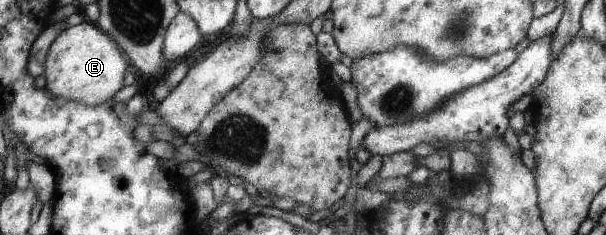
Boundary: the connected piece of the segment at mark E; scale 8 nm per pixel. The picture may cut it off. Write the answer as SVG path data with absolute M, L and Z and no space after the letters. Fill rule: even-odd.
M84 19L82 23L64 30L52 46L42 82L55 96L95 106L121 91L126 67L128 63L121 47L102 28Z

